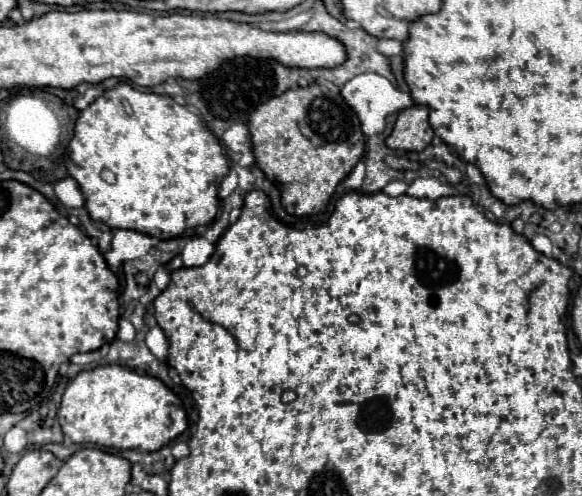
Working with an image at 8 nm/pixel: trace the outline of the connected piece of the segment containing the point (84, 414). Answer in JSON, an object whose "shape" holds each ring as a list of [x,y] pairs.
{"shape":[[[117,364],[79,372],[67,386],[57,416],[63,434],[75,444],[95,444],[115,450],[155,452],[187,428],[181,400],[161,380]]]}

